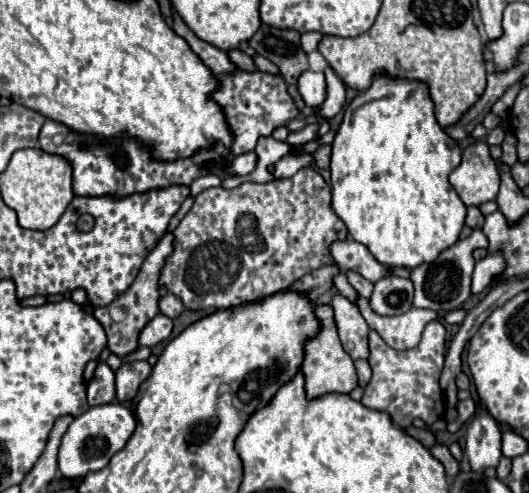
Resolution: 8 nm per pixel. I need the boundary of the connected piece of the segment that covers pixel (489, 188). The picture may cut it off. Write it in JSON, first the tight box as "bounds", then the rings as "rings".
{"bounds":[450,141,500,205],"rings":[[[484,141],[468,145],[462,153],[462,163],[452,171],[450,183],[464,205],[482,205],[494,201],[500,189],[500,173]]]}

